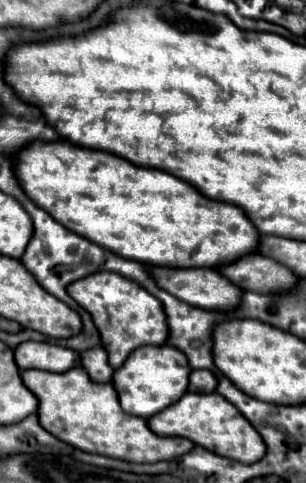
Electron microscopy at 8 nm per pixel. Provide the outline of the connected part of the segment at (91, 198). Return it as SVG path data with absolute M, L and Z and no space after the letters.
M41 141L41 145L29 145L29 149L21 153L17 173L21 173L21 187L25 193L29 193L29 197L33 197L41 209L53 213L57 223L65 225L73 233L81 233L81 237L109 249L111 253L117 253L119 257L157 267L221 269L223 265L235 263L249 253L257 253L261 233L243 213L243 209L231 203L207 199L187 181L161 169L139 167L105 151L77 147L71 141Z

